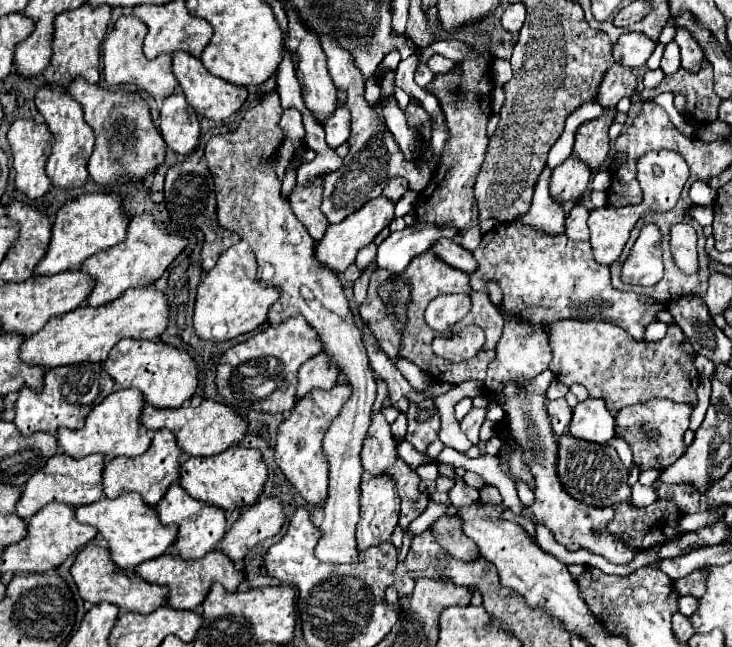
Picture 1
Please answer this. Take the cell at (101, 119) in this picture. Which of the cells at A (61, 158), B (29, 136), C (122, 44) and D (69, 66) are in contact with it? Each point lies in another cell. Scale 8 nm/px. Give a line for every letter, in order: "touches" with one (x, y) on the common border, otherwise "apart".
A: touches (83, 116)
B: apart
C: touches (115, 87)
D: touches (83, 78)

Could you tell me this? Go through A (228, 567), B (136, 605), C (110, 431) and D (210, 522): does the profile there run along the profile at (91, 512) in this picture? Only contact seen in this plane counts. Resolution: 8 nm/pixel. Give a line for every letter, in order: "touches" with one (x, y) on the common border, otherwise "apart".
A: touches (149, 559)
B: touches (115, 563)
C: apart
D: touches (167, 525)

